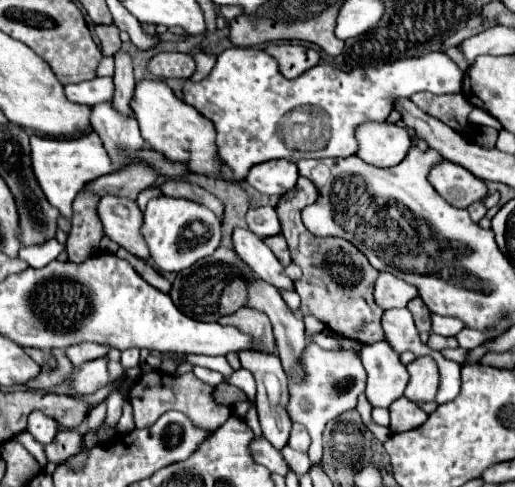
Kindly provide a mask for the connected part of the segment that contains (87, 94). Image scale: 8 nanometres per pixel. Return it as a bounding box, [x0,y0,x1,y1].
[64,78,114,106]

